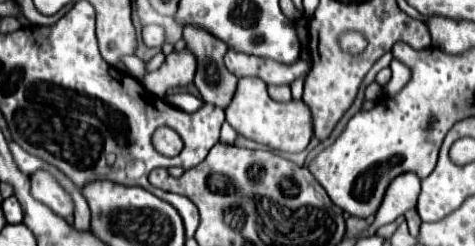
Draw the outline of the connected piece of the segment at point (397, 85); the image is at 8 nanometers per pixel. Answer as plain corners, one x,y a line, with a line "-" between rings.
396,58
392,60
390,68
392,68
392,78
390,78
390,82
384,86
386,94
394,94
394,92
398,92
402,86
406,86
406,84
410,82
410,76
412,76
410,68
408,68
406,64
402,64
400,60
396,60

